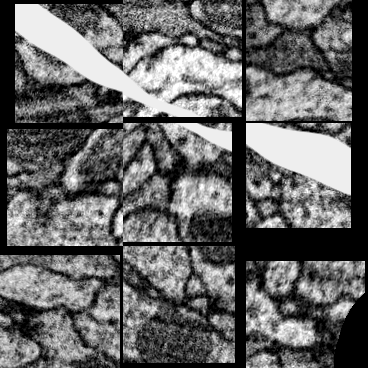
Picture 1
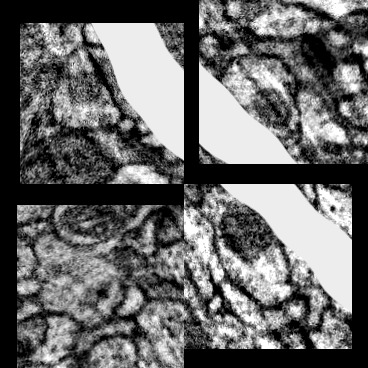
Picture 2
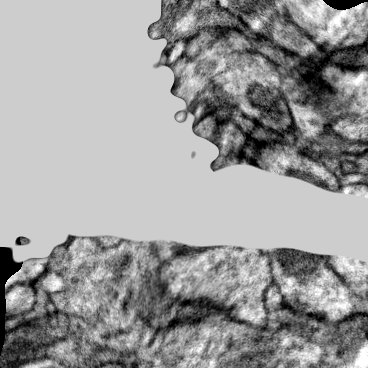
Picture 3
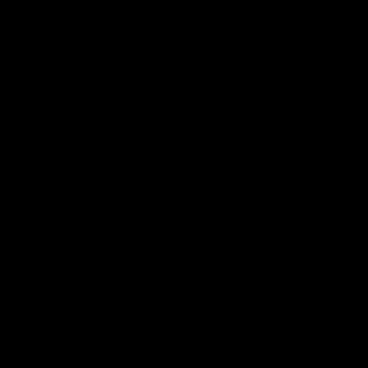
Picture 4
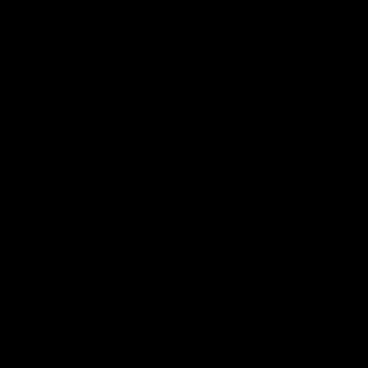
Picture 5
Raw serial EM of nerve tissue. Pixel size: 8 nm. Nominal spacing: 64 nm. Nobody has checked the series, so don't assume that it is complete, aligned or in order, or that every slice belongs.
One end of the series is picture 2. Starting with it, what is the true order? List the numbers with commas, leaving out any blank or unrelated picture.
2, 3, 1

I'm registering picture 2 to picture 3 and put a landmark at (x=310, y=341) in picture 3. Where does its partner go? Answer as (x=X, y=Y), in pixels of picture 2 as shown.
(x=246, y=323)

